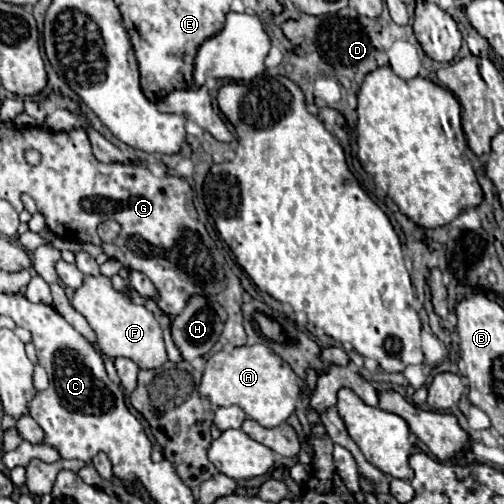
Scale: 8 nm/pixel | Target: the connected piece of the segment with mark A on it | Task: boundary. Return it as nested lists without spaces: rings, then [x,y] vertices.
[[[258,343],[250,347],[236,347],[232,353],[214,353],[206,361],[200,395],[208,397],[214,407],[238,405],[262,427],[278,427],[296,411],[296,401],[300,399],[300,381],[288,363],[276,357],[276,353],[272,353],[266,345]]]

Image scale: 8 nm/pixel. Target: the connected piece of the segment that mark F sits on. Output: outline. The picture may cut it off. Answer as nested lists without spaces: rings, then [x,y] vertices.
[[[86,277],[82,287],[74,291],[72,307],[86,317],[106,357],[128,357],[140,369],[160,369],[168,361],[162,329],[156,317],[144,305],[136,305],[122,291],[116,291],[110,283],[110,277]]]

